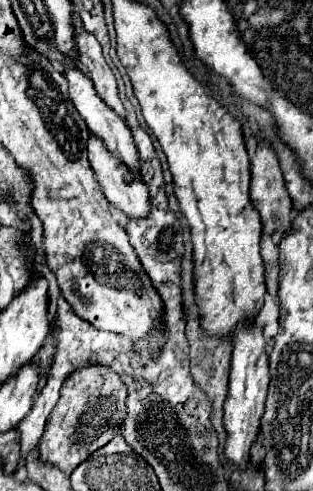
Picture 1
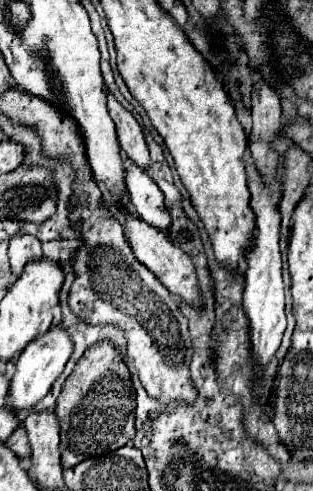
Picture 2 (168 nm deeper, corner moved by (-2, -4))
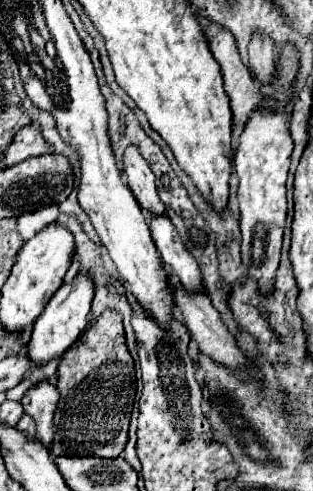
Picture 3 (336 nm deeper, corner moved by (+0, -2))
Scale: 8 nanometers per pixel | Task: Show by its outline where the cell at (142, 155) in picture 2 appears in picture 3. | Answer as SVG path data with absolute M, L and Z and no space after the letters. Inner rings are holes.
M127 146L127 150L123 152L123 174L127 186L131 188L131 192L143 208L151 210L153 214L165 212L165 206L157 196L155 174L151 172L143 154L139 154L137 146Z

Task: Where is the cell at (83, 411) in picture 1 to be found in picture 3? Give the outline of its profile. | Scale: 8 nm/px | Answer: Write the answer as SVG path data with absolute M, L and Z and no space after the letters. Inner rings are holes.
M103 312L93 326L89 326L83 334L83 342L67 350L61 358L57 370L57 390L59 390L59 404L53 418L55 424L55 438L51 444L53 456L99 456L99 458L117 458L127 444L127 430L131 420L131 410L135 402L135 366L133 358L125 344L123 322L117 312Z

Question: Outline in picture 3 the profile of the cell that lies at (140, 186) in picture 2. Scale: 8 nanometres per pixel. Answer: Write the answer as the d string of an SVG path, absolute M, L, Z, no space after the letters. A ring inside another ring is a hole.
M151 214L149 216L149 230L153 236L153 242L161 254L161 260L171 266L171 274L179 278L179 282L189 290L197 292L203 288L199 264L191 254L185 250L173 222L167 218L167 214Z

